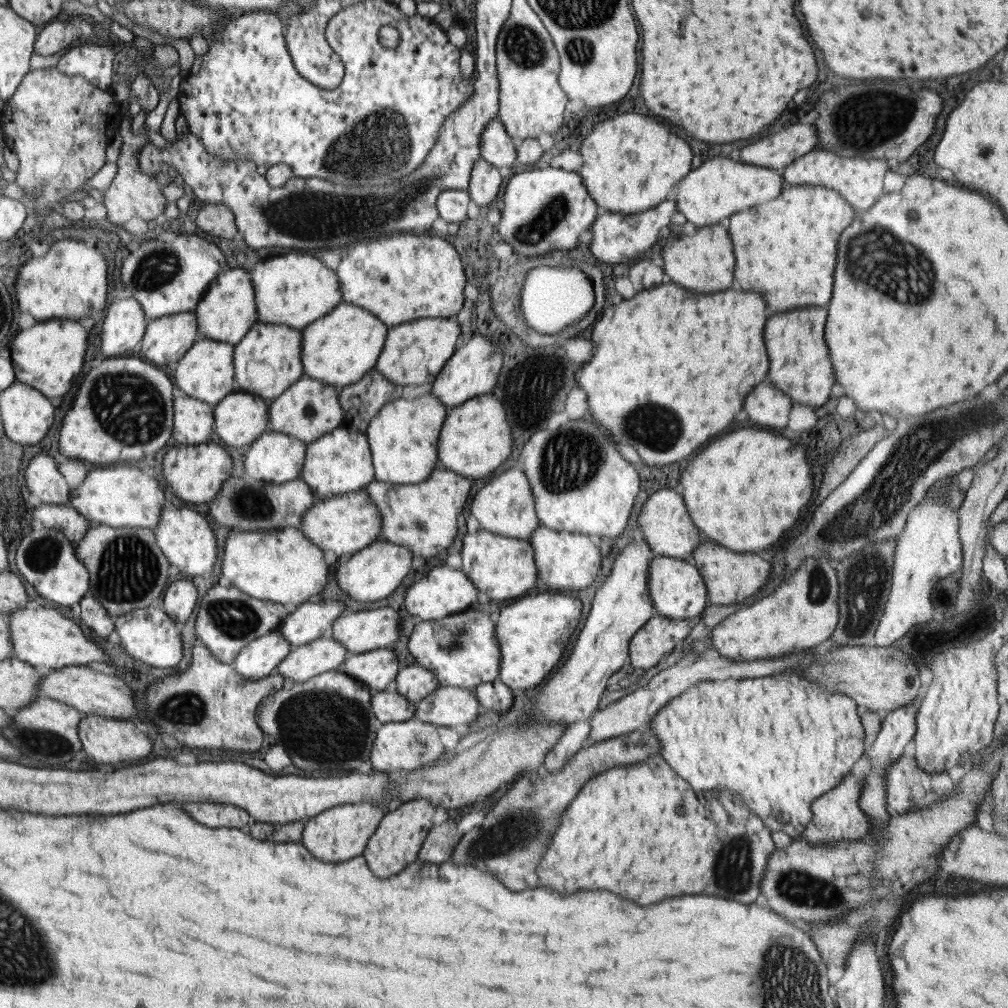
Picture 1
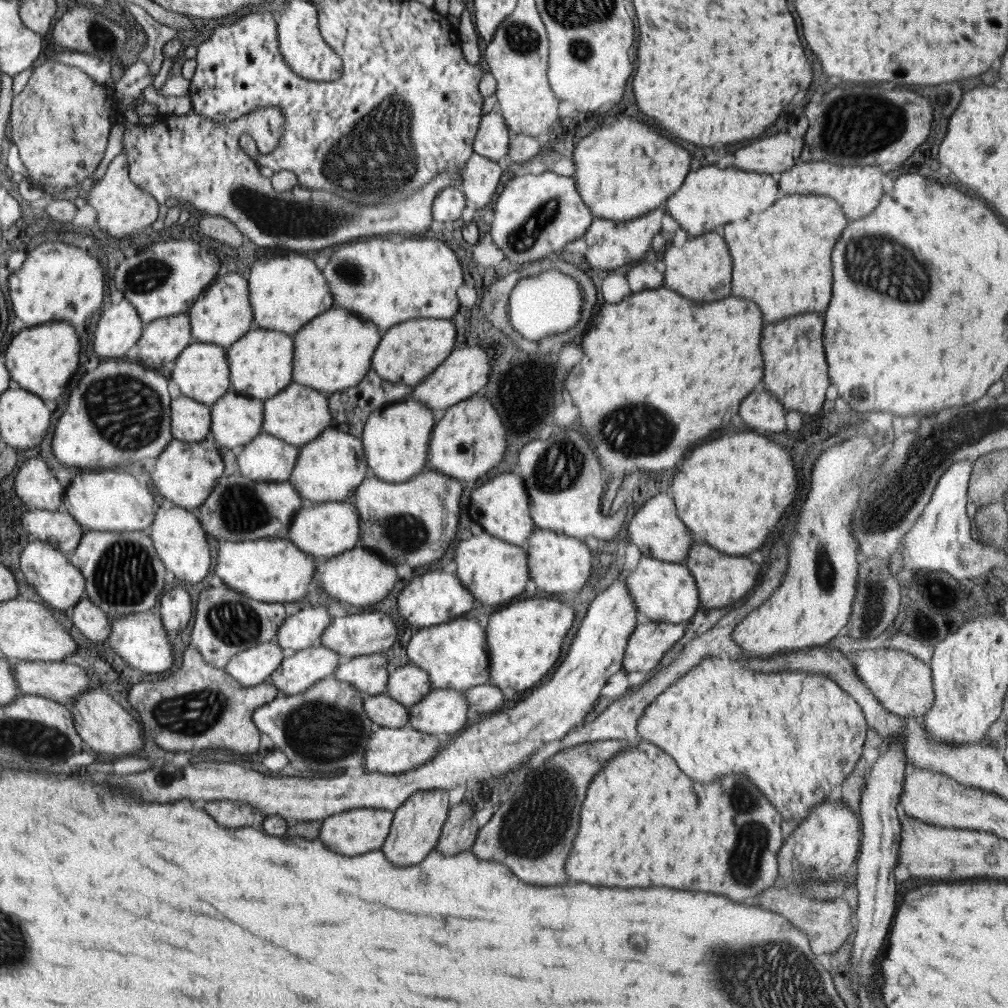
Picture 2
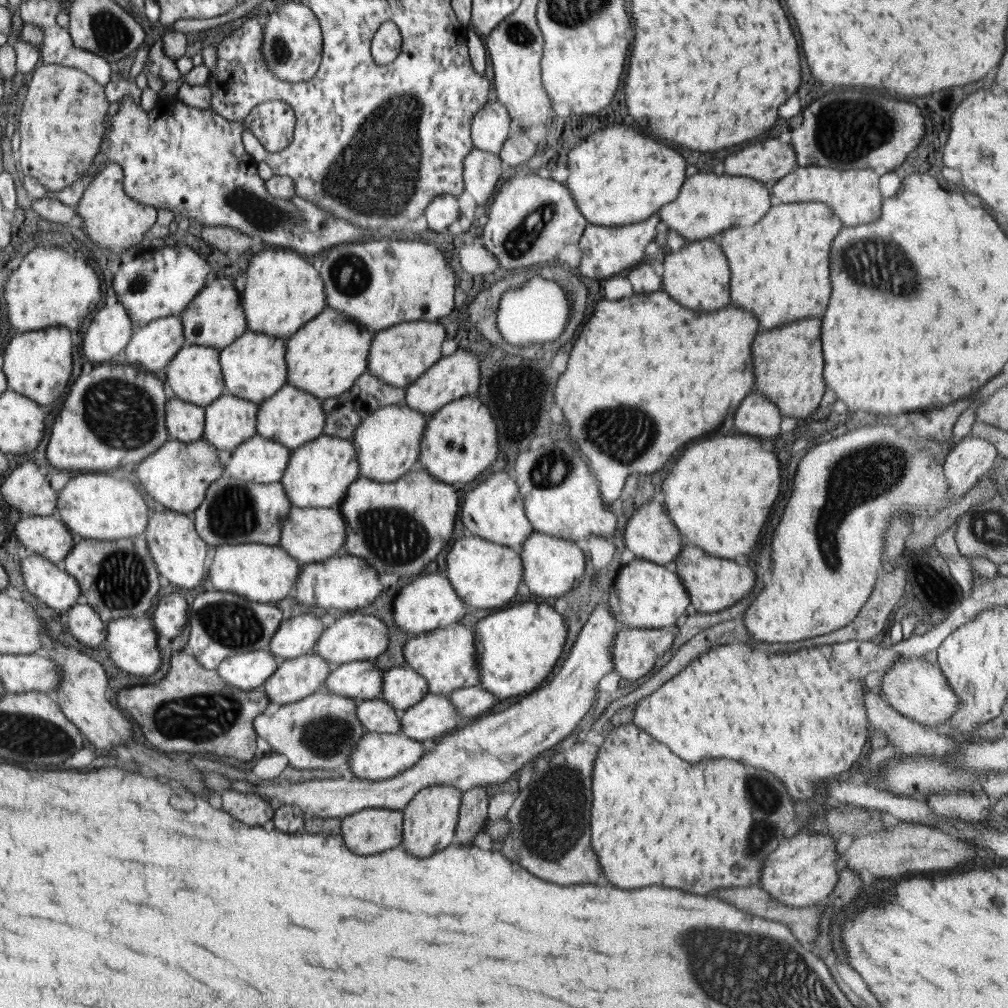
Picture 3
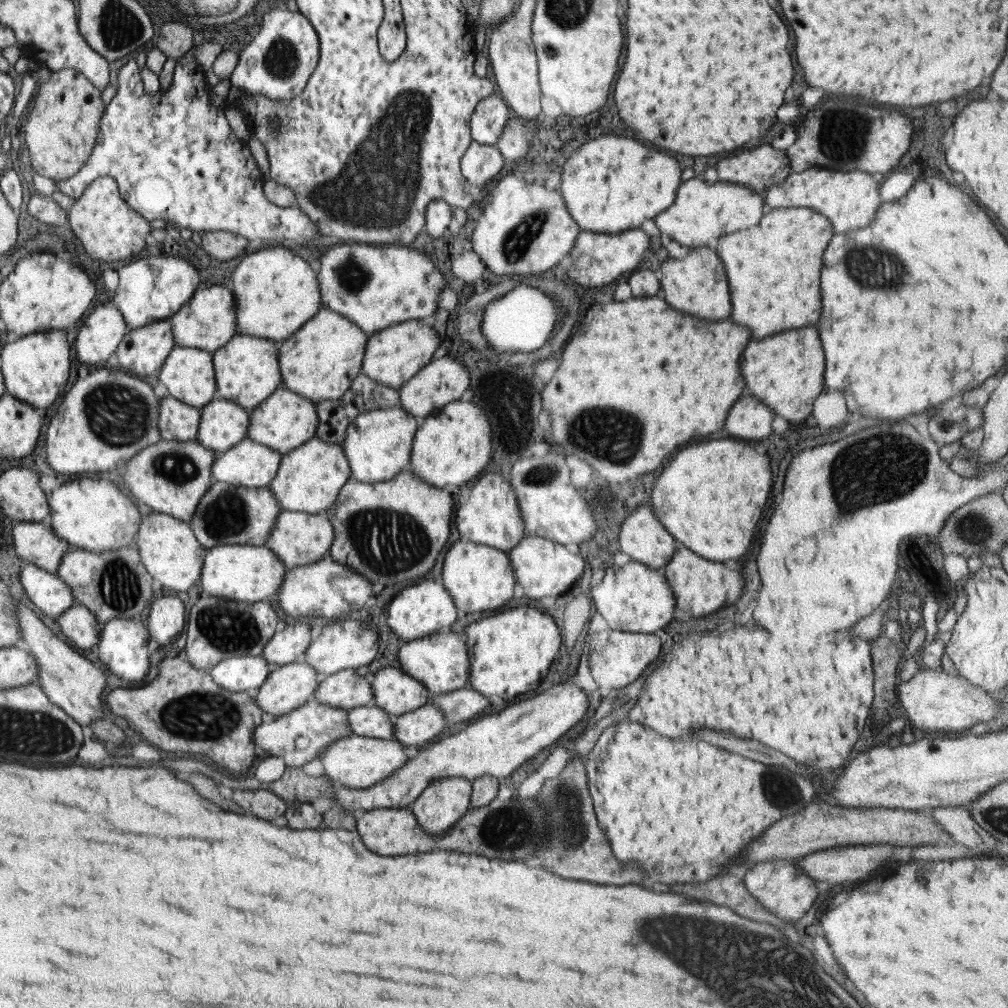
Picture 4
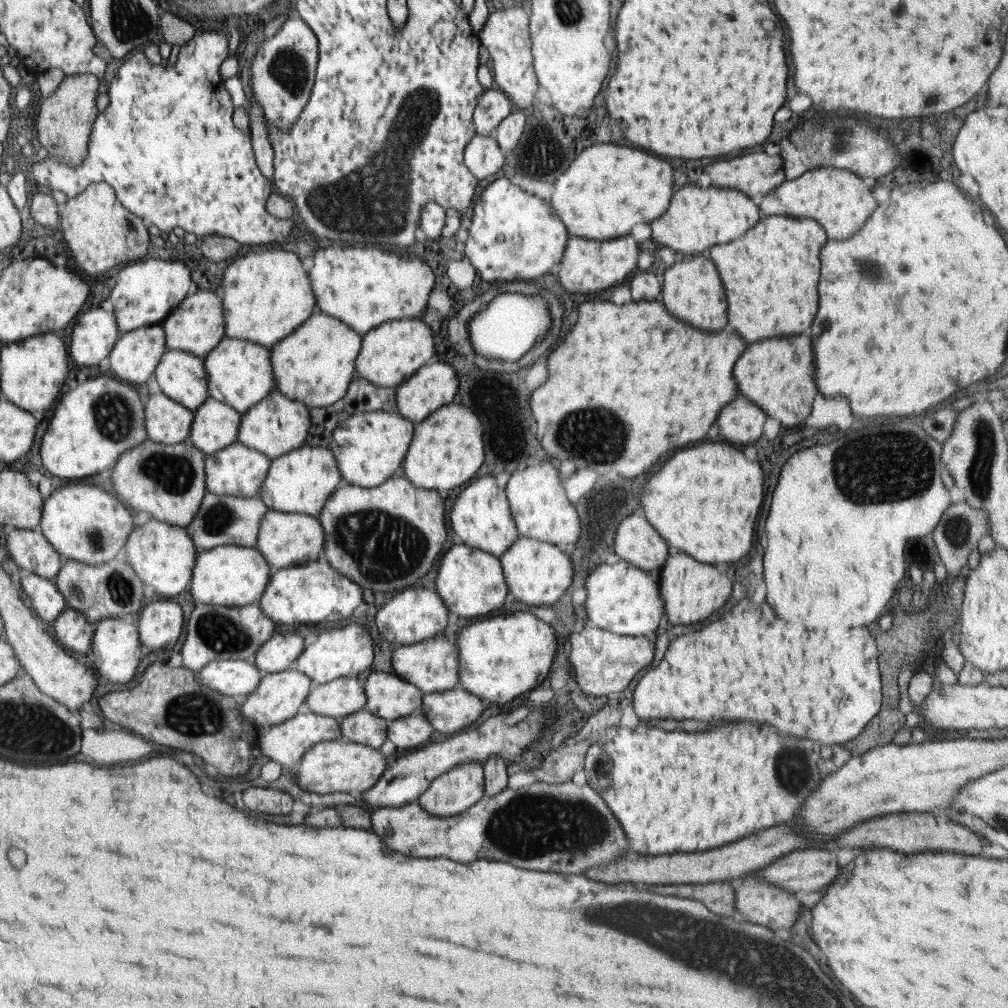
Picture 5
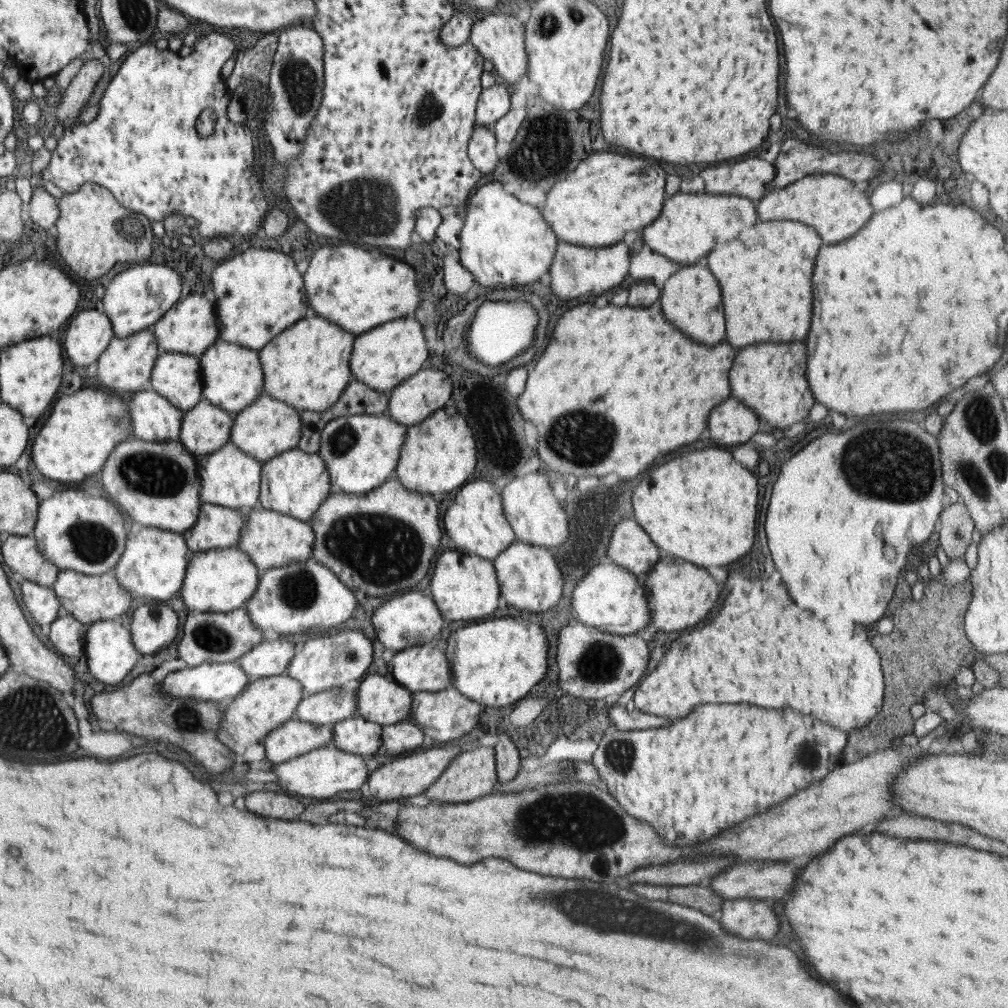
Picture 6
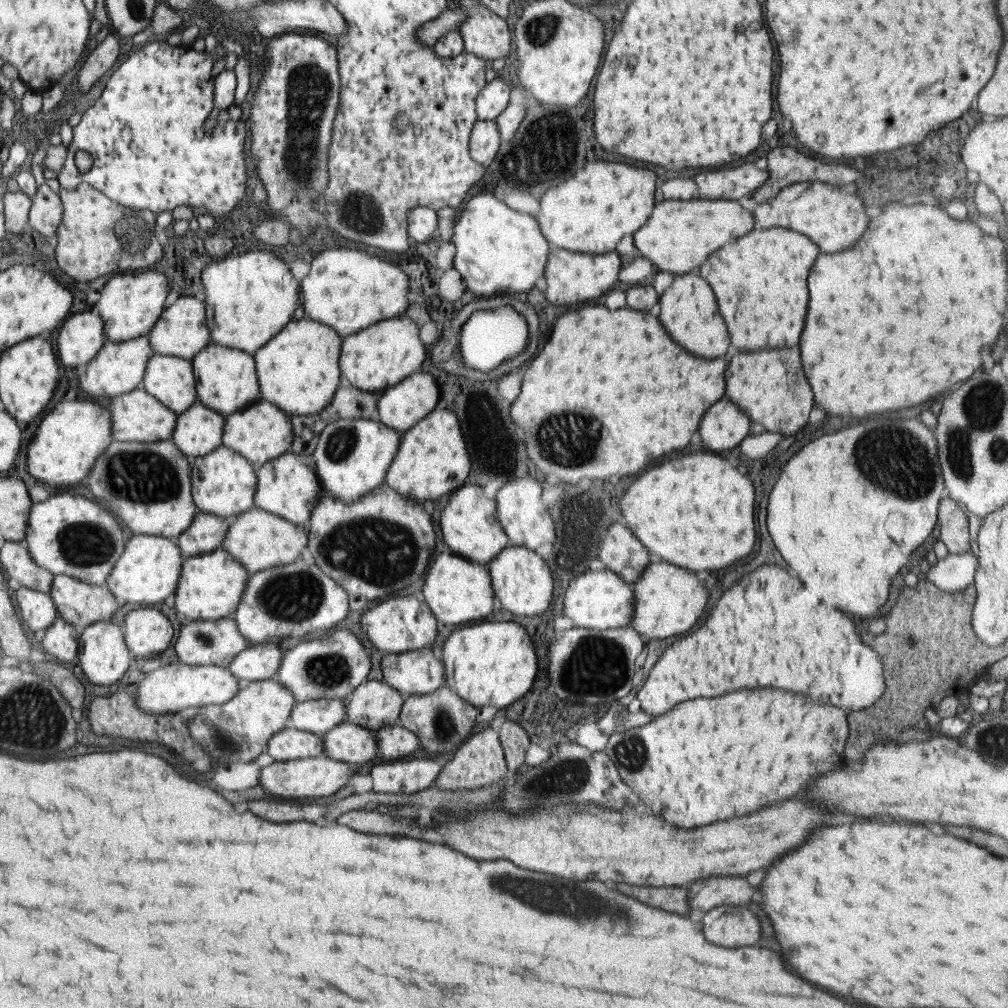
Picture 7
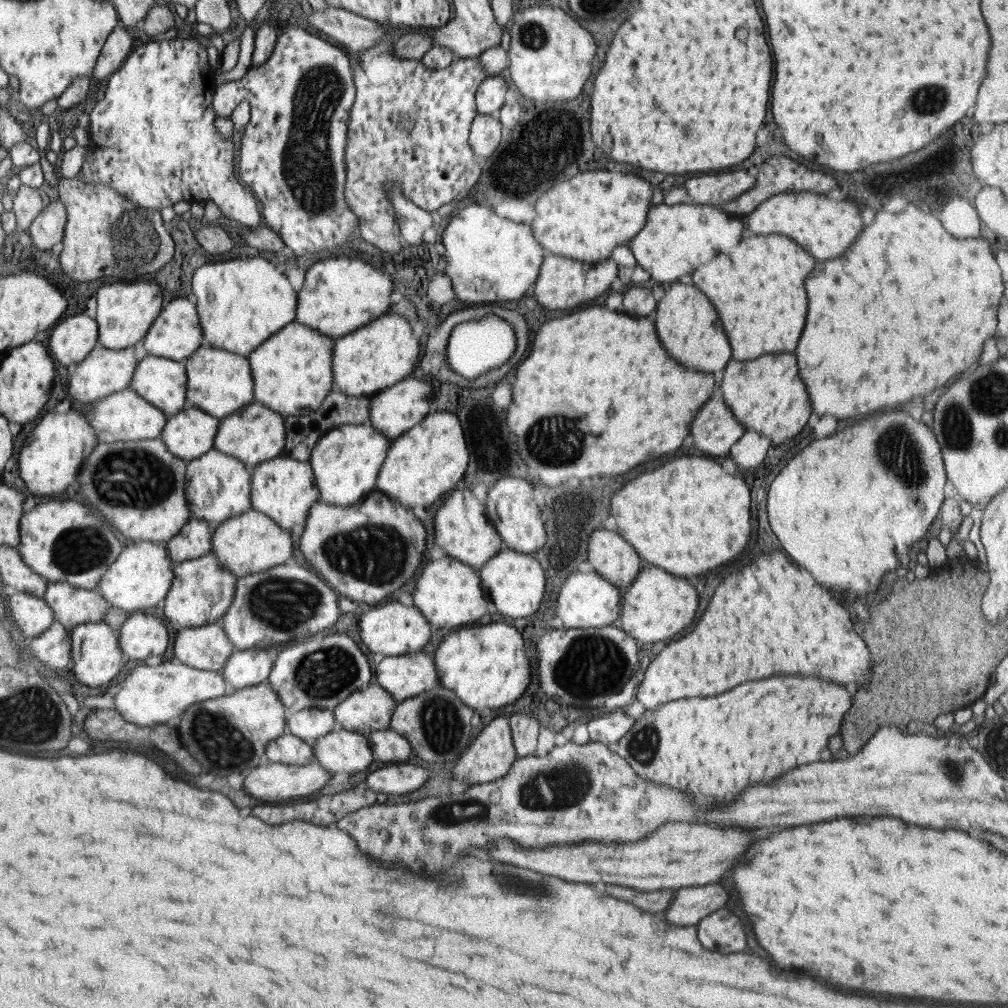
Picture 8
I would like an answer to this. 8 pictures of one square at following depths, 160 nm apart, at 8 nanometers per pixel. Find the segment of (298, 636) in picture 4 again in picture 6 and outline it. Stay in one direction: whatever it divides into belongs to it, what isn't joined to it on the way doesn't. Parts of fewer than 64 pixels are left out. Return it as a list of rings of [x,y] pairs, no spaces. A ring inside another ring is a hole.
[[[281,636],[273,642],[264,641],[238,659],[239,664],[252,675],[252,682],[264,676],[285,674],[294,654],[294,644]]]

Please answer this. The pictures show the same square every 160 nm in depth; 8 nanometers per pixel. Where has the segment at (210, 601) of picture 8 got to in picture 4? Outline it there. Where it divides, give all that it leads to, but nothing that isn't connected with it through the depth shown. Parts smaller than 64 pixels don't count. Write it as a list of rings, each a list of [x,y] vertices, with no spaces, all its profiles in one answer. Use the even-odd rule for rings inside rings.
[[[221,545],[211,549],[203,566],[200,586],[212,596],[226,596],[244,602],[272,600],[278,594],[287,568],[266,545]]]

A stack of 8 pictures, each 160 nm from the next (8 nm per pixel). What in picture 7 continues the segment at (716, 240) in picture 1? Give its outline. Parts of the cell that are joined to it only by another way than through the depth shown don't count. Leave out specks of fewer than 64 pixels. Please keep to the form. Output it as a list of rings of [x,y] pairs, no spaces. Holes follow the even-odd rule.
[[[692,273],[675,275],[672,285],[660,296],[659,302],[660,320],[666,332],[690,354],[702,358],[718,358],[728,352],[730,338],[726,332],[726,324],[718,314],[712,288],[702,278],[692,276]]]

